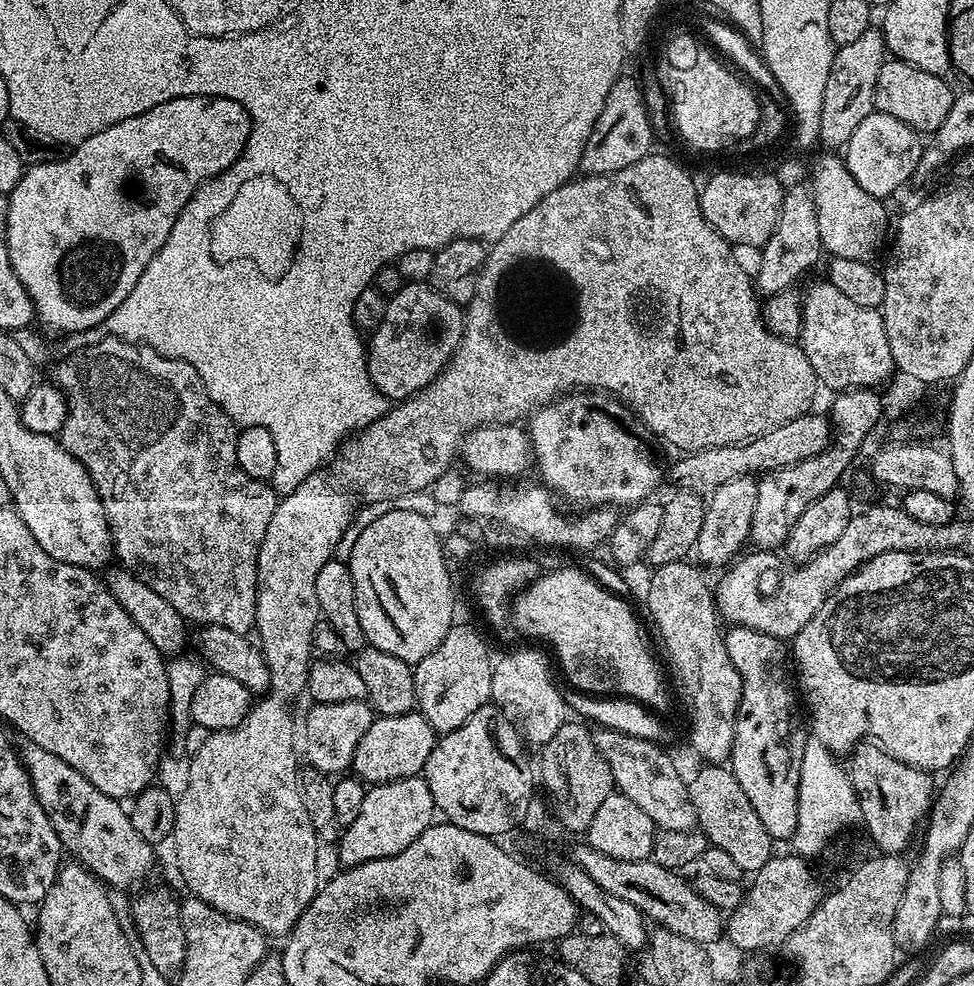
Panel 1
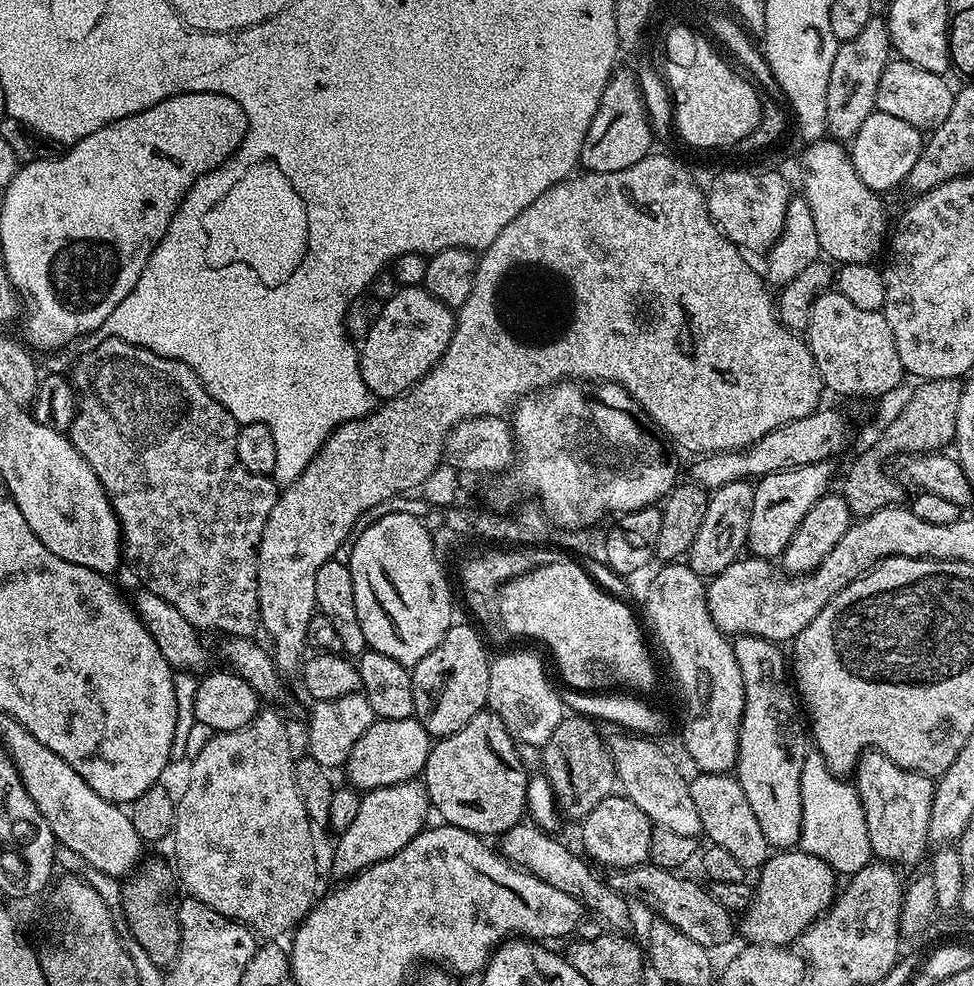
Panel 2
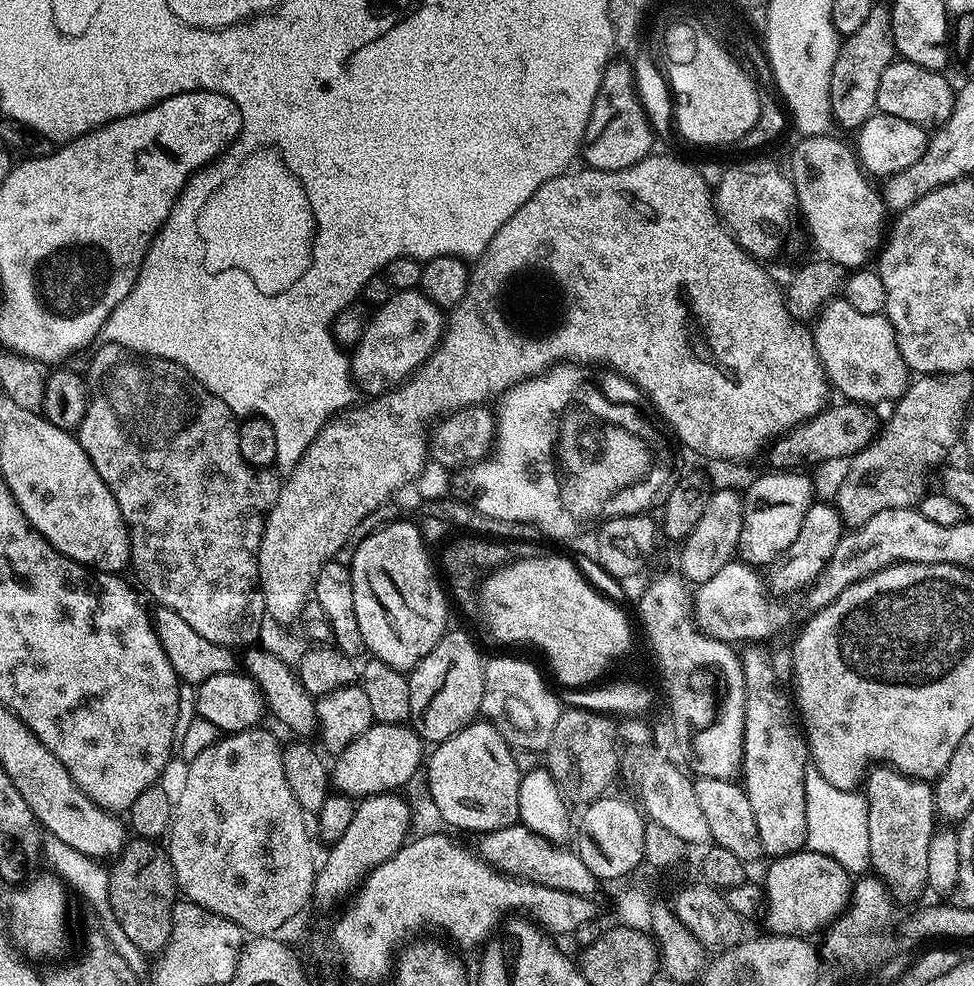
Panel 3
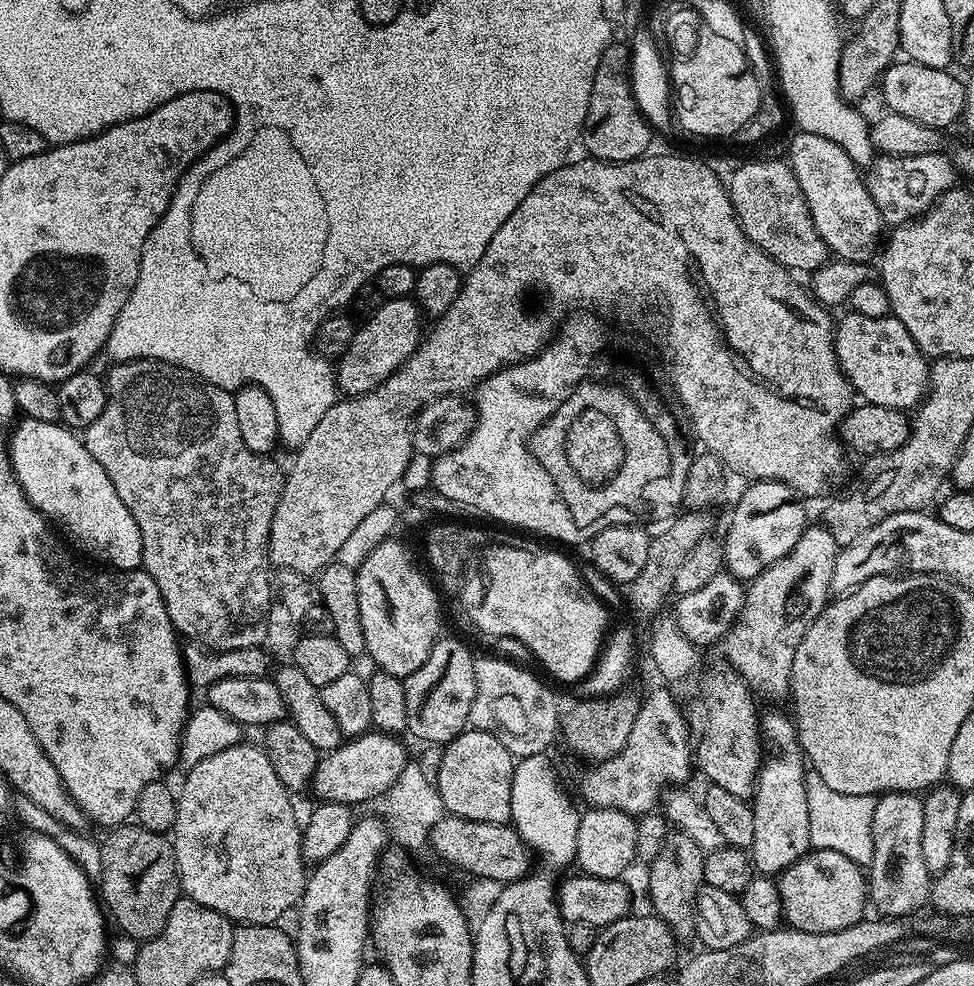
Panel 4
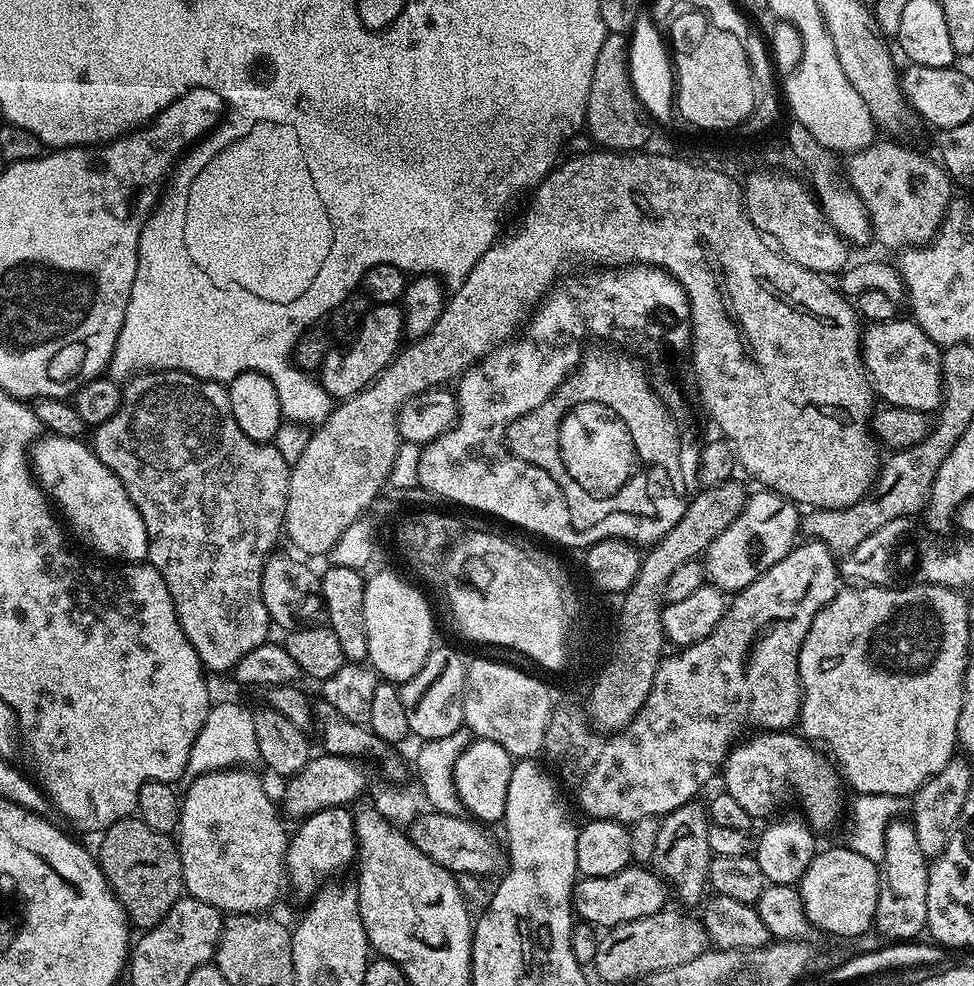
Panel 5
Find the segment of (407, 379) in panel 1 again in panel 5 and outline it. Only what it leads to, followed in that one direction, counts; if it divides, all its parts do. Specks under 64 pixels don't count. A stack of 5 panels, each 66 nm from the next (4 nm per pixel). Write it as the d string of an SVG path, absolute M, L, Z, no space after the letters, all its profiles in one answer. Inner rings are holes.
M372 304L363 320L359 321L356 337L348 348L333 350L320 363L318 379L330 398L348 400L358 395L363 388L370 387L394 357L401 351L404 334L404 309L400 304Z

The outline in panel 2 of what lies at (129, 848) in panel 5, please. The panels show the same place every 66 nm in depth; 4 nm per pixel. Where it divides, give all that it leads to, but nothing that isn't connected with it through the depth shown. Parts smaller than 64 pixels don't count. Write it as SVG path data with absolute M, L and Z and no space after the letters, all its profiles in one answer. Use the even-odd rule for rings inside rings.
M145 855L123 877L120 886L120 912L127 918L130 934L150 954L150 962L161 966L171 964L180 944L180 923L176 917L178 907L178 876L173 865L160 856Z

